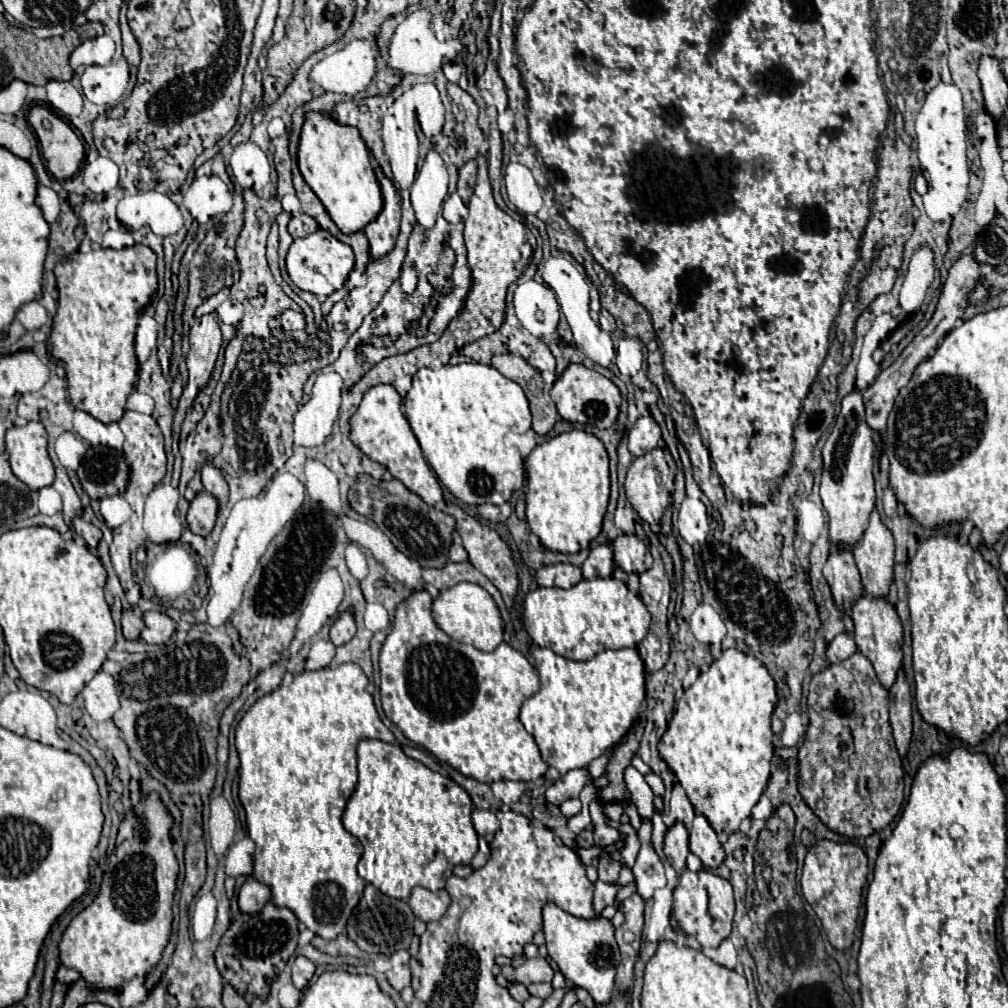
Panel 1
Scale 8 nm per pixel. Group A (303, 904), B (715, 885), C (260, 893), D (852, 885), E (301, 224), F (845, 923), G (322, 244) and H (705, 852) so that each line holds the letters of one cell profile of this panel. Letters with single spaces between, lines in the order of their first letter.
A
B
C
D F
E
G
H

